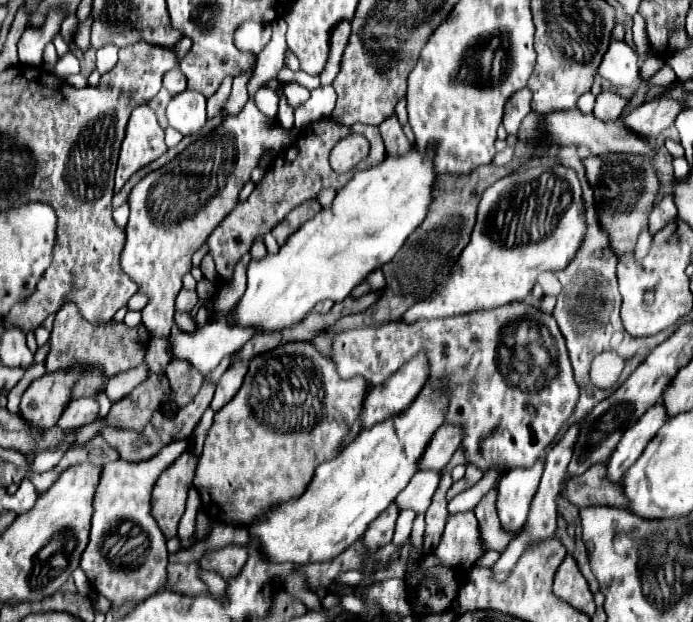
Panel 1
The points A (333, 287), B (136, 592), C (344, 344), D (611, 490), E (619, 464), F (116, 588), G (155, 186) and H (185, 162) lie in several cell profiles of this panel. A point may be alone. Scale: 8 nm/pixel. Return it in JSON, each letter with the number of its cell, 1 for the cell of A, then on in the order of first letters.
{"A":1,"B":2,"C":3,"D":4,"E":5,"F":2,"G":6,"H":6}

